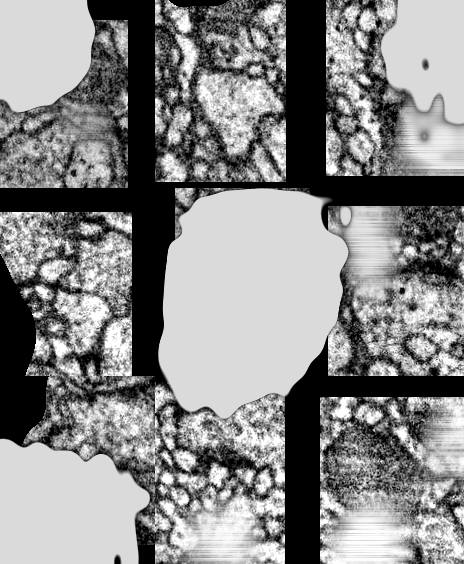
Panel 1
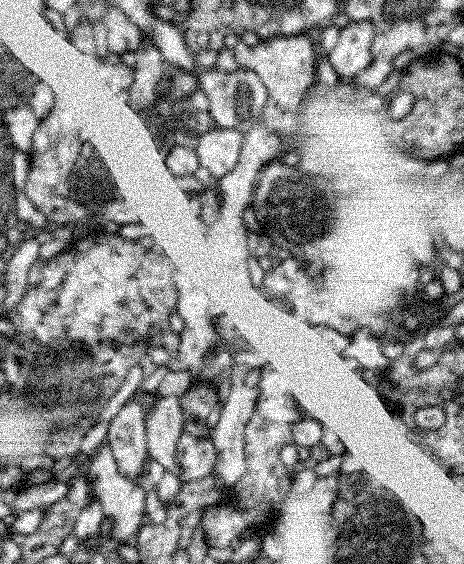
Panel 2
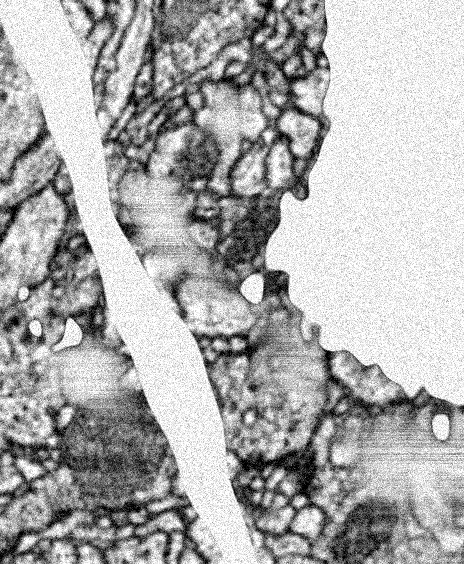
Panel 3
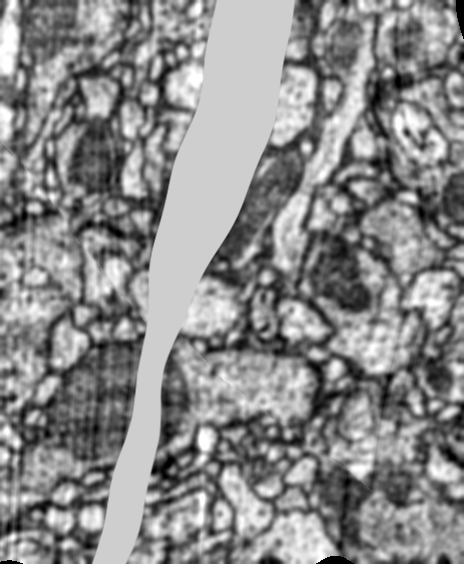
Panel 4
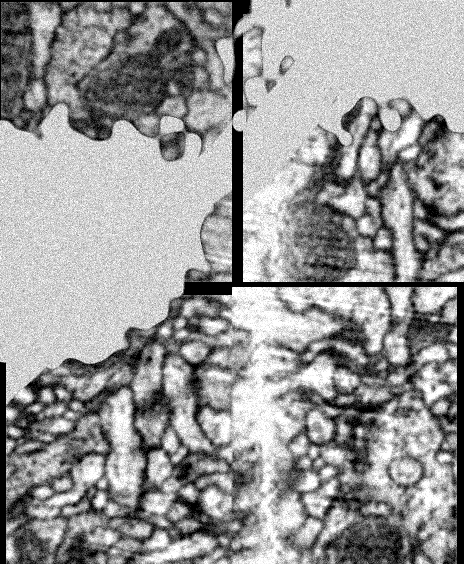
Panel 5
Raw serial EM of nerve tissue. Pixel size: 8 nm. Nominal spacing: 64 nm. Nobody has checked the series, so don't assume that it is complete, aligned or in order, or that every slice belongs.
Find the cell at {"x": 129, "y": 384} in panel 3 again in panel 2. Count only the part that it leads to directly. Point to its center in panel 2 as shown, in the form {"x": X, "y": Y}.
{"x": 176, "y": 385}

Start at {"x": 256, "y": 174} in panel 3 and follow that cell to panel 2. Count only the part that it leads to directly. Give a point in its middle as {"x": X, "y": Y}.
{"x": 219, "y": 151}

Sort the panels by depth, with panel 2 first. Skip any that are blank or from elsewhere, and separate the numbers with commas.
2, 5, 1, 4, 3

